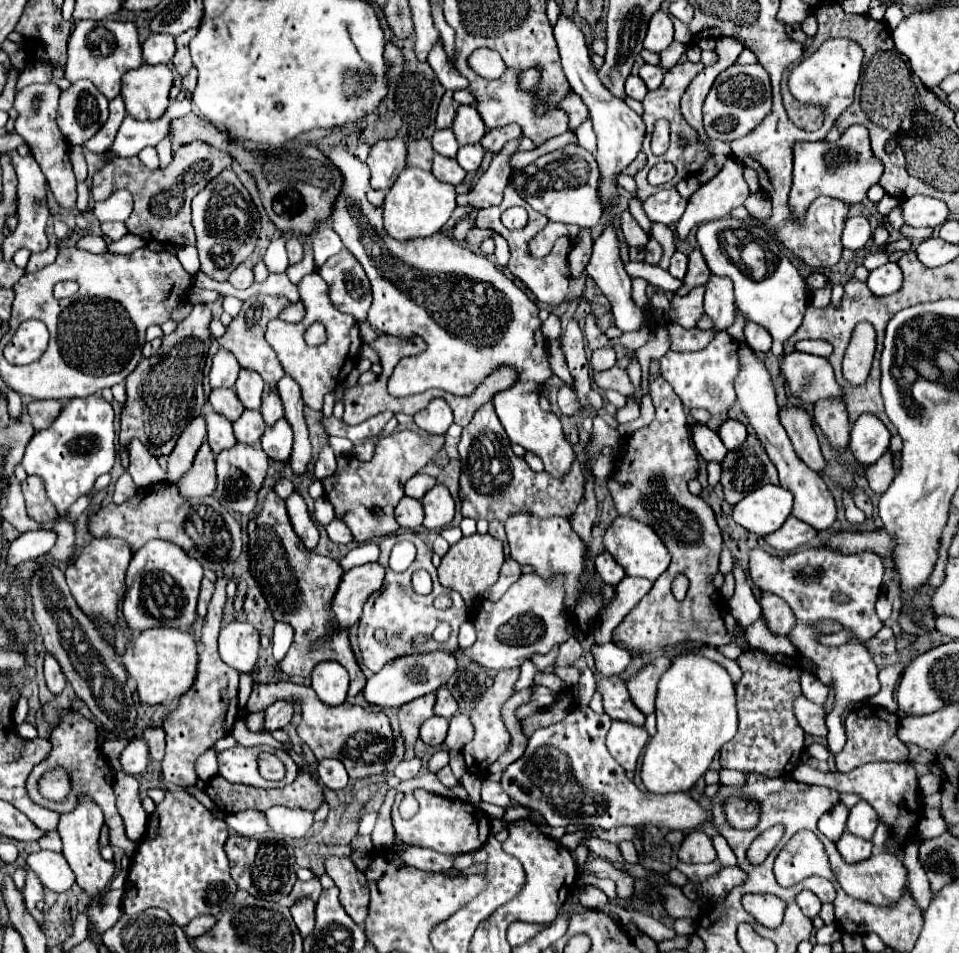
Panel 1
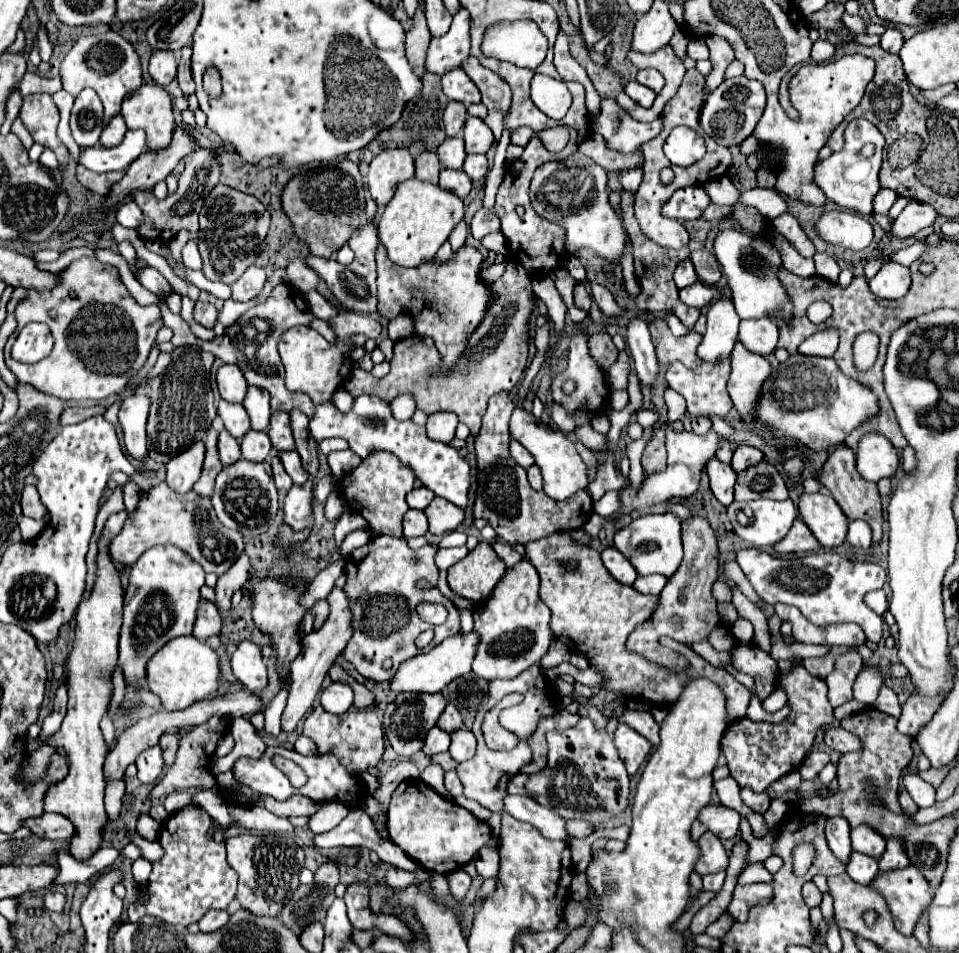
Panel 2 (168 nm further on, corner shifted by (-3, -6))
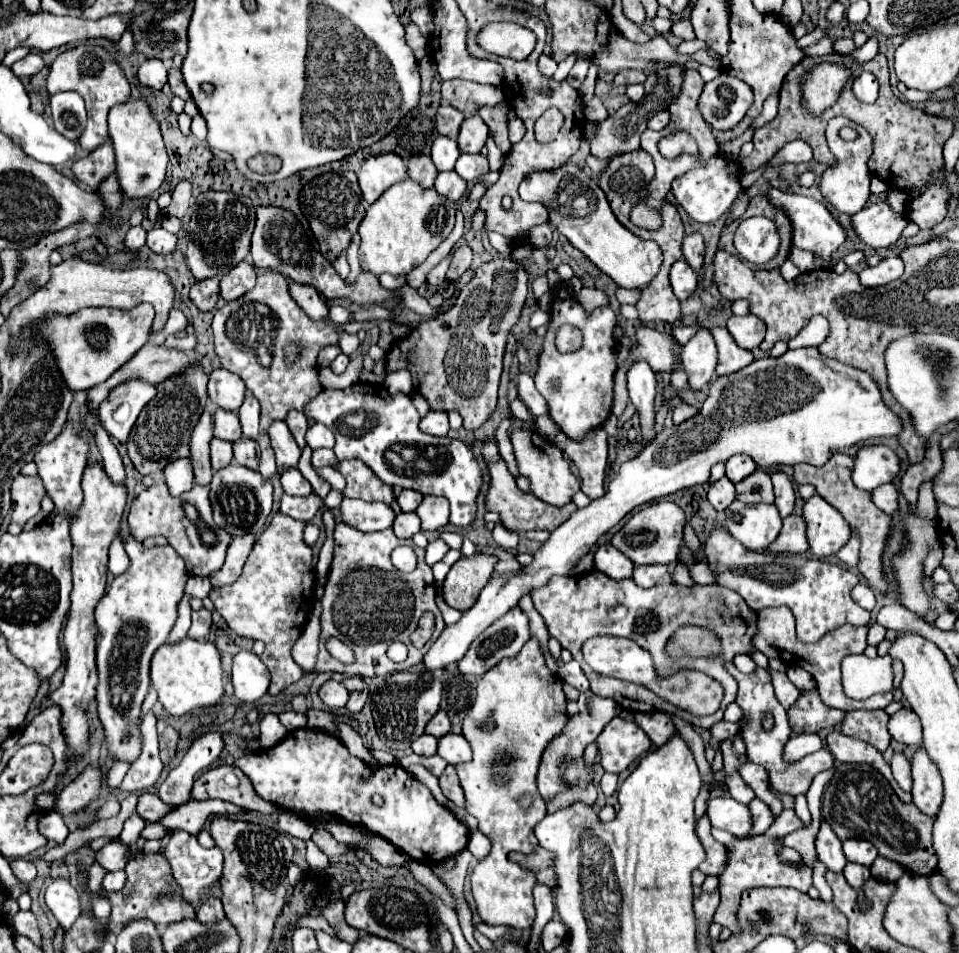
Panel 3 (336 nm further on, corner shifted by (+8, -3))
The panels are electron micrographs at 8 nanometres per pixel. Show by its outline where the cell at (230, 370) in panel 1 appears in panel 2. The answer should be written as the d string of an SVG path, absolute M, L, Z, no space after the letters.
M220 366L218 370L218 376L216 376L216 382L218 382L218 390L220 390L220 396L228 402L234 402L234 404L242 404L244 398L246 398L246 392L248 392L248 384L240 372L240 368L236 366Z

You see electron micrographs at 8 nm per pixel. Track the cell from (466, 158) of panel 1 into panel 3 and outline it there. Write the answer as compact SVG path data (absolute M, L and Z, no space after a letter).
M477 153L477 155L459 155L457 159L457 165L455 165L455 171L467 181L467 183L473 183L479 175L487 173L489 167L487 167L487 159Z

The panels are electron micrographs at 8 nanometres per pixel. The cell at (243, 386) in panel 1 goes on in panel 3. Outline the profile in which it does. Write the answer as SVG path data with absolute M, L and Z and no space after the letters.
M253 395L245 397L237 415L241 419L243 435L251 437L251 439L257 439L259 437L259 405L257 405L257 399Z

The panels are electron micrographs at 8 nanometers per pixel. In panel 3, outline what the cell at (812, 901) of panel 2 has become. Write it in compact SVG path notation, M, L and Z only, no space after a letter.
M785 809L781 813L781 817L777 817L775 823L767 829L767 833L765 835L759 835L755 839L741 841L741 839L733 837L727 831L713 829L713 837L719 843L729 845L729 849L731 849L729 867L725 867L725 871L719 875L721 903L719 903L719 907L715 911L715 917L713 917L715 923L723 923L731 931L735 931L737 929L735 913L737 913L737 907L739 907L741 891L751 889L751 887L793 887L793 889L797 889L801 893L807 893L807 889L811 887L811 869L807 865L795 867L795 865L789 865L789 863L781 863L777 859L777 851L781 849L781 845L777 843L777 839L783 837L783 835L787 835L787 833L791 833L791 831L795 831L795 829L799 829L799 827L805 827L805 823L795 815L793 809Z

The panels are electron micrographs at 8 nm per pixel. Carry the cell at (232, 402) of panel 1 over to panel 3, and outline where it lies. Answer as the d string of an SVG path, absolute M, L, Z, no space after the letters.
M217 409L213 415L215 437L225 441L237 441L241 437L241 425L237 413L229 413L225 409Z

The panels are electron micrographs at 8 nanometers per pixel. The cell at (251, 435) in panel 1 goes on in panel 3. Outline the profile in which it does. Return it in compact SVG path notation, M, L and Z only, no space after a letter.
M241 437L237 443L233 443L233 453L235 461L239 465L245 465L249 469L257 469L259 457L257 457L257 441L249 437Z

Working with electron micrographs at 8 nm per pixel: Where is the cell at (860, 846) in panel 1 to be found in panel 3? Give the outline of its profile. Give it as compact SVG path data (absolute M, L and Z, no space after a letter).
M847 863L845 869L843 869L843 875L845 875L847 883L849 883L851 887L855 887L855 889L859 889L859 887L871 877L869 867L865 867L865 865L857 865L857 863Z

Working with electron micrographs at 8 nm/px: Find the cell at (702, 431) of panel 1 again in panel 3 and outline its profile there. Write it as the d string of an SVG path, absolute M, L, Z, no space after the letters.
M723 477L721 481L715 481L713 485L709 485L707 499L719 513L723 513L723 509L727 509L727 505L735 499L733 483L727 477Z

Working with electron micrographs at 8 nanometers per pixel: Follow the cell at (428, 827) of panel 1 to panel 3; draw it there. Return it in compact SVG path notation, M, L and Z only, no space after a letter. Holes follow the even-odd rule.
M291 731L281 743L255 755L243 755L235 763L253 783L259 797L277 807L299 813L331 813L347 823L367 827L381 835L413 861L429 867L455 857L467 847L469 829L443 805L435 801L431 791L419 783L401 765L369 767L349 755L341 739L315 731ZM379 794L383 805L377 807L371 797Z

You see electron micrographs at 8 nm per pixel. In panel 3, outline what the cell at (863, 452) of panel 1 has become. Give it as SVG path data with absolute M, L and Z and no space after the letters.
M865 445L855 455L853 483L873 491L877 485L893 481L899 473L899 457L887 445Z

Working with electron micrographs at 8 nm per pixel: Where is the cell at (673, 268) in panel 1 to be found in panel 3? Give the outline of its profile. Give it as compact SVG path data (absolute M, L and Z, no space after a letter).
M679 259L669 271L669 283L675 297L679 301L685 301L697 289L697 273L685 263L685 259Z

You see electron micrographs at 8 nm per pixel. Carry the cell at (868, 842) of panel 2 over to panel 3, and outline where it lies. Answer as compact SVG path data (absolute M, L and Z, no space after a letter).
M849 839L843 841L843 853L847 857L847 861L853 863L861 863L861 865L871 865L877 857L877 849L873 847L873 843L869 841L861 841L861 839Z

